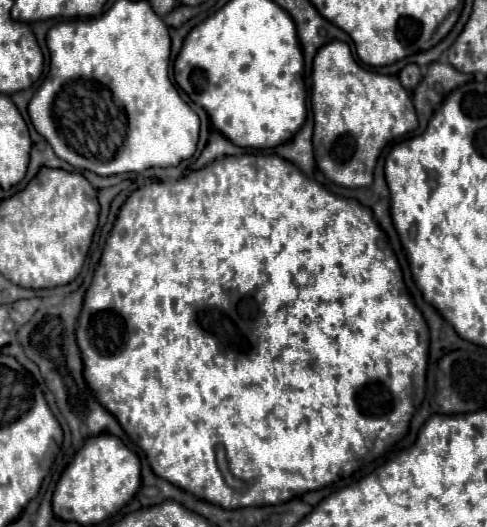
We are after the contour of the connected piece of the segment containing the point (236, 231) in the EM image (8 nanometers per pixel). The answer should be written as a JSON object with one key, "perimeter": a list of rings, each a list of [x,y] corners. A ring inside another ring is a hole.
{"perimeter":[[[241,154],[241,156],[225,156],[219,158],[211,164],[207,164],[201,170],[195,170],[175,182],[153,182],[147,184],[143,188],[137,188],[121,206],[119,216],[113,224],[113,230],[105,242],[99,266],[93,274],[93,282],[85,294],[83,300],[83,308],[77,320],[77,344],[81,348],[81,358],[85,360],[85,380],[89,384],[89,388],[93,388],[93,396],[97,396],[97,402],[101,402],[109,412],[113,412],[113,416],[119,420],[121,428],[133,436],[141,440],[141,450],[145,452],[149,466],[153,468],[153,472],[165,480],[171,480],[171,484],[191,492],[193,496],[199,496],[201,500],[207,500],[211,504],[217,506],[225,506],[225,508],[245,508],[245,506],[261,506],[261,504],[279,504],[285,502],[289,498],[301,496],[309,490],[319,490],[323,486],[329,486],[337,480],[349,478],[353,472],[361,470],[367,462],[373,462],[375,458],[379,458],[387,446],[399,442],[409,428],[409,420],[413,416],[413,412],[419,408],[423,396],[425,396],[425,370],[427,370],[427,350],[429,350],[429,328],[425,318],[421,316],[421,312],[413,306],[413,302],[409,300],[407,290],[403,290],[403,274],[401,268],[397,264],[397,258],[387,242],[387,236],[383,234],[383,230],[379,228],[379,224],[373,220],[373,214],[369,208],[361,206],[357,200],[347,200],[347,198],[337,198],[333,196],[329,190],[325,190],[321,184],[317,184],[315,180],[309,180],[295,164],[289,164],[289,160],[277,156],[277,154]],[[219,462],[225,466],[227,470],[223,470],[219,466]],[[225,472],[229,472],[235,480],[237,486],[229,486],[225,482]],[[241,482],[247,484],[247,488],[241,488]]]}

